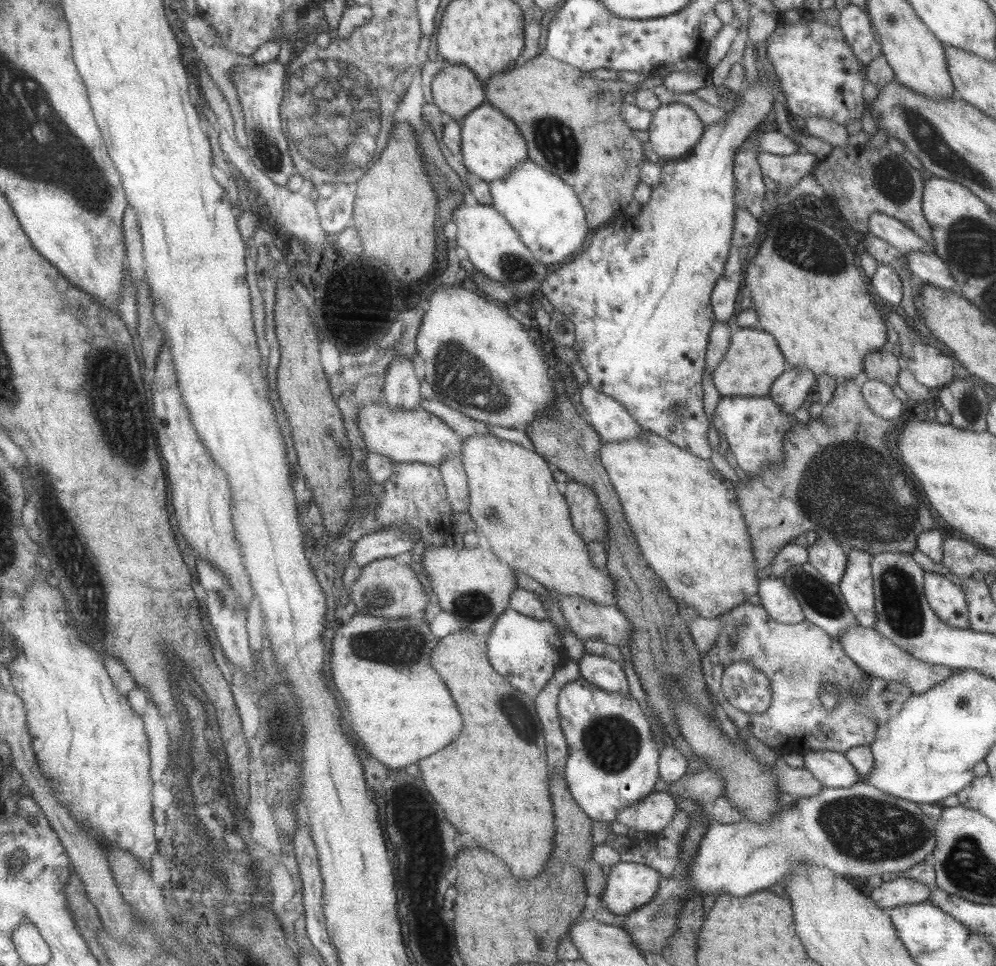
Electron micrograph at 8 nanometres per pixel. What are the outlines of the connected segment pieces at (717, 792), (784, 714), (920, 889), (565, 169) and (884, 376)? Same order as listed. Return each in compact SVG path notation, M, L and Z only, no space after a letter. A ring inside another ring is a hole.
M707 768L697 774L683 774L679 781L668 784L666 790L674 800L688 798L708 809L721 796L723 784L723 777L713 768Z
M748 602L728 610L721 620L715 642L701 655L702 673L709 691L737 729L747 730L757 741L780 749L783 754L802 755L809 750L844 754L851 748L873 743L878 726L860 704L860 692L866 687L862 682L867 673L843 652L837 639L805 619L795 624L771 620L762 606ZM739 661L754 666L770 680L770 705L761 714L747 714L730 707L720 689L724 667ZM821 685L831 685L838 692L838 705L833 711L824 711L819 702Z
M894 878L889 881L881 881L879 886L873 887L869 896L879 907L889 910L902 904L919 904L928 899L928 888L912 878Z
M545 53L528 60L521 66L516 65L513 68L509 67L507 70L493 75L484 85L484 89L486 92L486 101L494 104L495 108L504 112L519 127L519 132L527 141L530 159L537 161L537 164L549 169L549 172L560 176L575 189L580 204L584 207L584 215L587 217L589 230L595 230L599 226L607 224L609 219L613 218L613 216L623 216L622 210L629 200L631 200L631 193L633 192L635 185L640 181L638 179L640 166L647 161L643 155L641 142L635 136L631 135L633 130L629 128L620 117L620 106L628 101L630 94L635 91L635 84L627 84L626 82L615 80L595 79L589 75L589 72L582 71L576 66L557 60L554 56L551 57L549 54Z
M889 349L865 354L865 356L862 356L862 361L862 379L883 382L890 387L896 384L902 361L894 356Z

